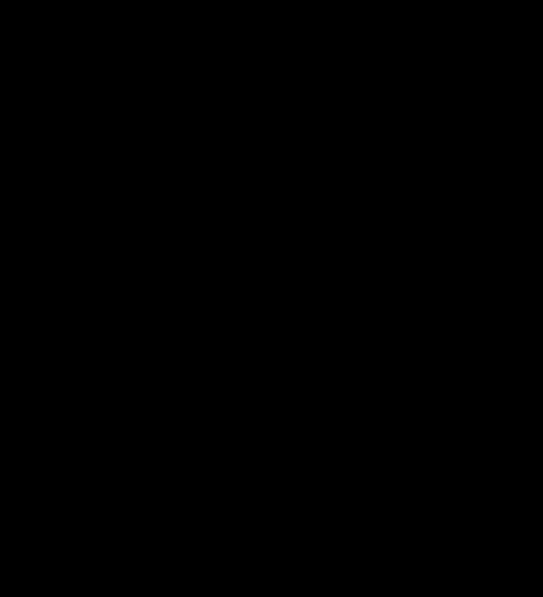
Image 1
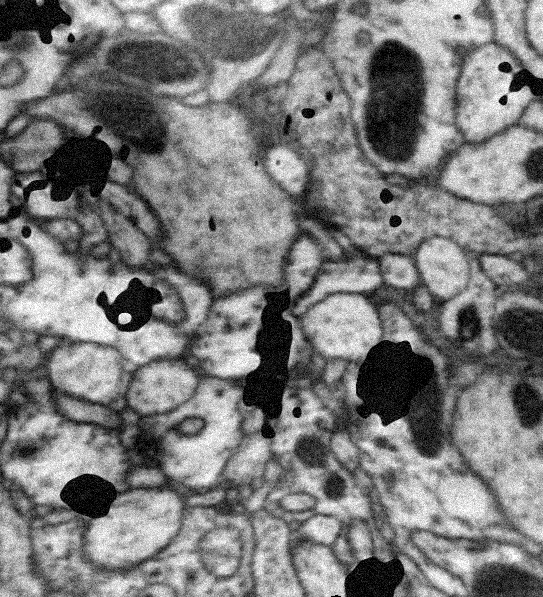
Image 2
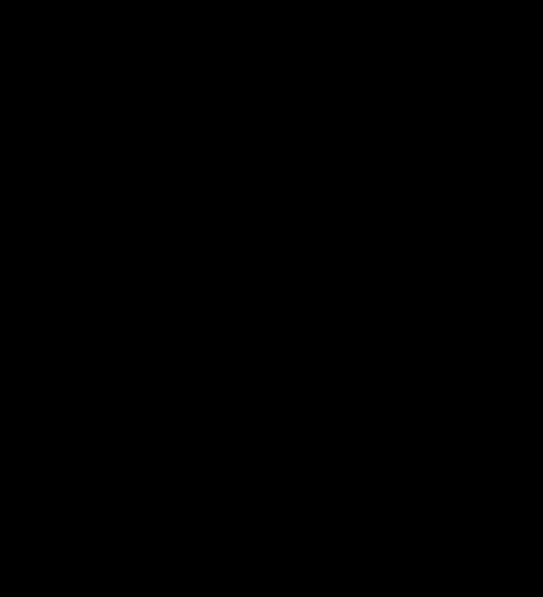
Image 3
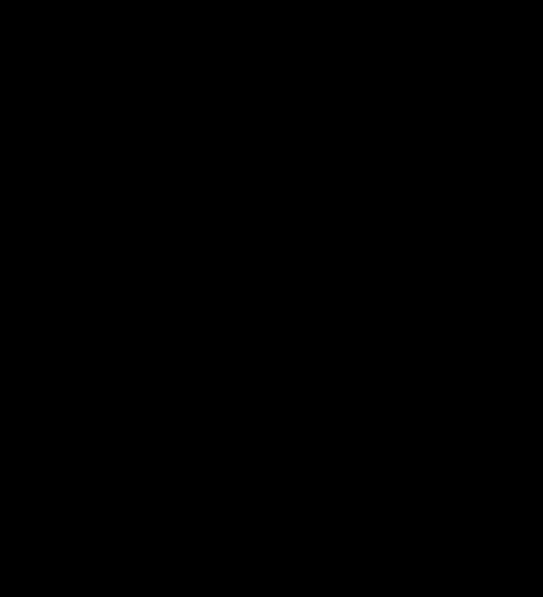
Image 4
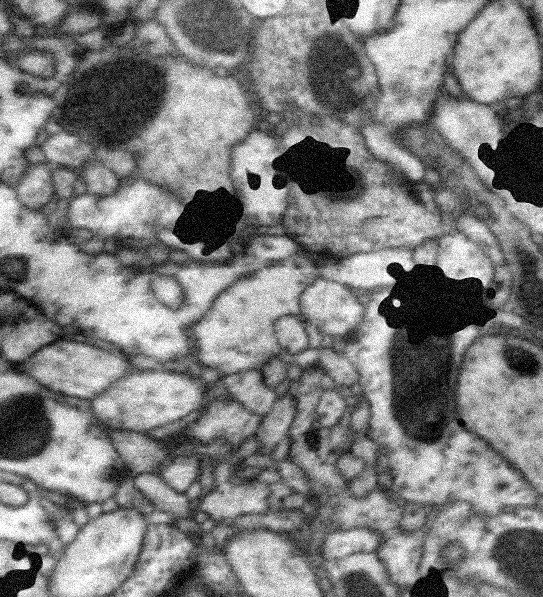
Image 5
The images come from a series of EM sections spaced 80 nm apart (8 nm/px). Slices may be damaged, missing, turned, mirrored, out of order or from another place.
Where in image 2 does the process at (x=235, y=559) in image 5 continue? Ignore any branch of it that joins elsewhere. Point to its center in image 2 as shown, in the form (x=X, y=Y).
(x=324, y=579)

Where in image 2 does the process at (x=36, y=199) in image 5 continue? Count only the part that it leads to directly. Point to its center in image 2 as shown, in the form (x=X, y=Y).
(x=33, y=149)

